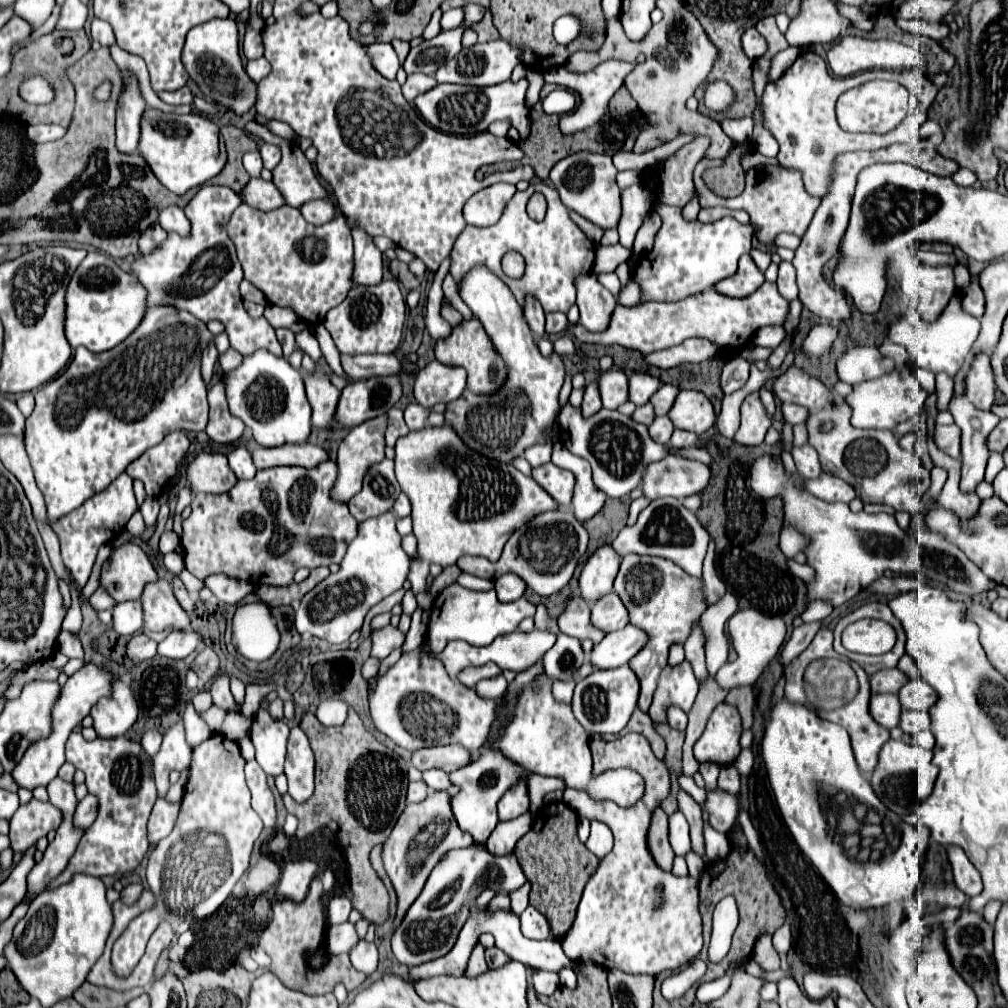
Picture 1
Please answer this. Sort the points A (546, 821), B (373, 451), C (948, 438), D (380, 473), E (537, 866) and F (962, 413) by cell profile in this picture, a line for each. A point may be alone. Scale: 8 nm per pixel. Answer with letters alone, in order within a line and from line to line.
A E
B
C
D
F

